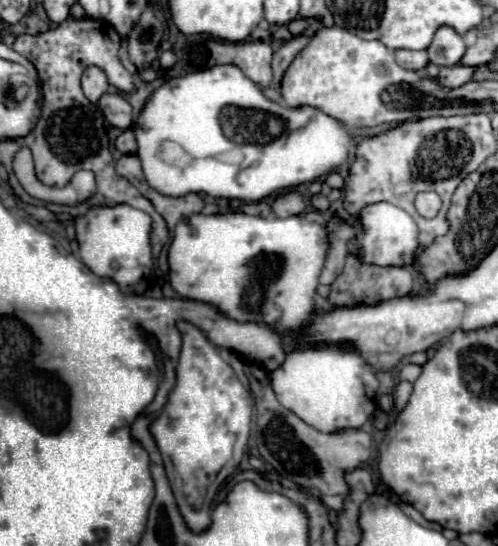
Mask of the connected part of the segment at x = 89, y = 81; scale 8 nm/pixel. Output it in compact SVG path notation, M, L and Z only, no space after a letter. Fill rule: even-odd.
M88 67L82 75L82 89L84 89L84 95L96 103L106 91L108 91L110 83L106 79L106 73L100 69L100 67Z

